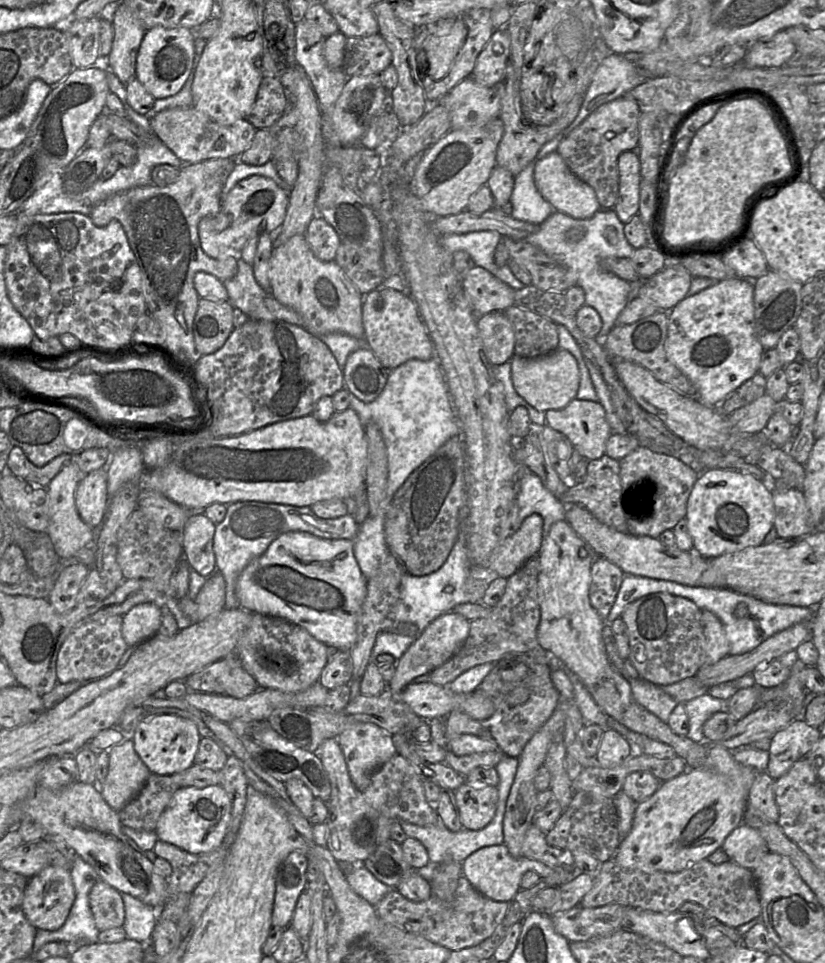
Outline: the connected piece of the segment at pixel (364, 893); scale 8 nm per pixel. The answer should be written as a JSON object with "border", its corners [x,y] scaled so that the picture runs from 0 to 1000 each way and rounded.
{"border":[[[439,897],[419,906],[419,913],[425,923],[453,942],[475,923],[461,916]]]}

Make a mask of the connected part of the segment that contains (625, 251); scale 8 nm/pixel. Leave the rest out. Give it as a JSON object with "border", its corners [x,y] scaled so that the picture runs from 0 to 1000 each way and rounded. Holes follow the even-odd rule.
{"border":[[[727,217],[714,226],[695,226],[679,219],[668,221],[653,238],[638,246],[638,251],[653,256],[676,273],[699,283],[699,296],[709,303],[709,316],[724,322],[730,331],[730,341],[721,350],[733,360],[739,343],[748,336],[748,329],[762,314],[764,293],[732,279],[728,270],[738,266],[765,267],[770,258],[764,254],[756,242],[756,234],[744,217]],[[693,236],[707,236],[709,245],[702,251],[688,251],[686,241]]]}

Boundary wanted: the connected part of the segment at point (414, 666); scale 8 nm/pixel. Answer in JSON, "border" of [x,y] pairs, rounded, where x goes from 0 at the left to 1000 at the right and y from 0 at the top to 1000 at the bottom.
{"border":[[[549,634],[536,638],[524,645],[509,661],[491,676],[480,687],[479,699],[468,714],[486,719],[495,710],[510,701],[521,699],[543,686],[559,672],[568,658],[570,645]]]}

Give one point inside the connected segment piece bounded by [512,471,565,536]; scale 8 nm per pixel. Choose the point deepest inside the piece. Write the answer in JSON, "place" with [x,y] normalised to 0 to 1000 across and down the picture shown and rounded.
{"place":[645,515]}

